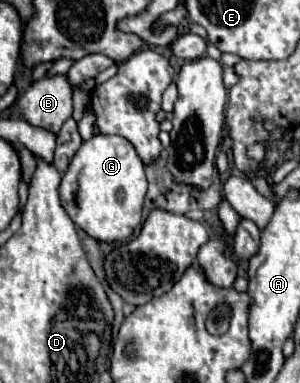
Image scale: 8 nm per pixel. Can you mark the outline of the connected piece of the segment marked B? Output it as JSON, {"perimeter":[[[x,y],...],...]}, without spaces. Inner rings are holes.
{"perimeter":[[[50,75],[50,77],[42,77],[38,81],[34,81],[28,91],[20,97],[20,111],[24,115],[24,119],[36,127],[48,129],[58,133],[62,123],[72,117],[72,83],[68,81],[66,75]]]}

